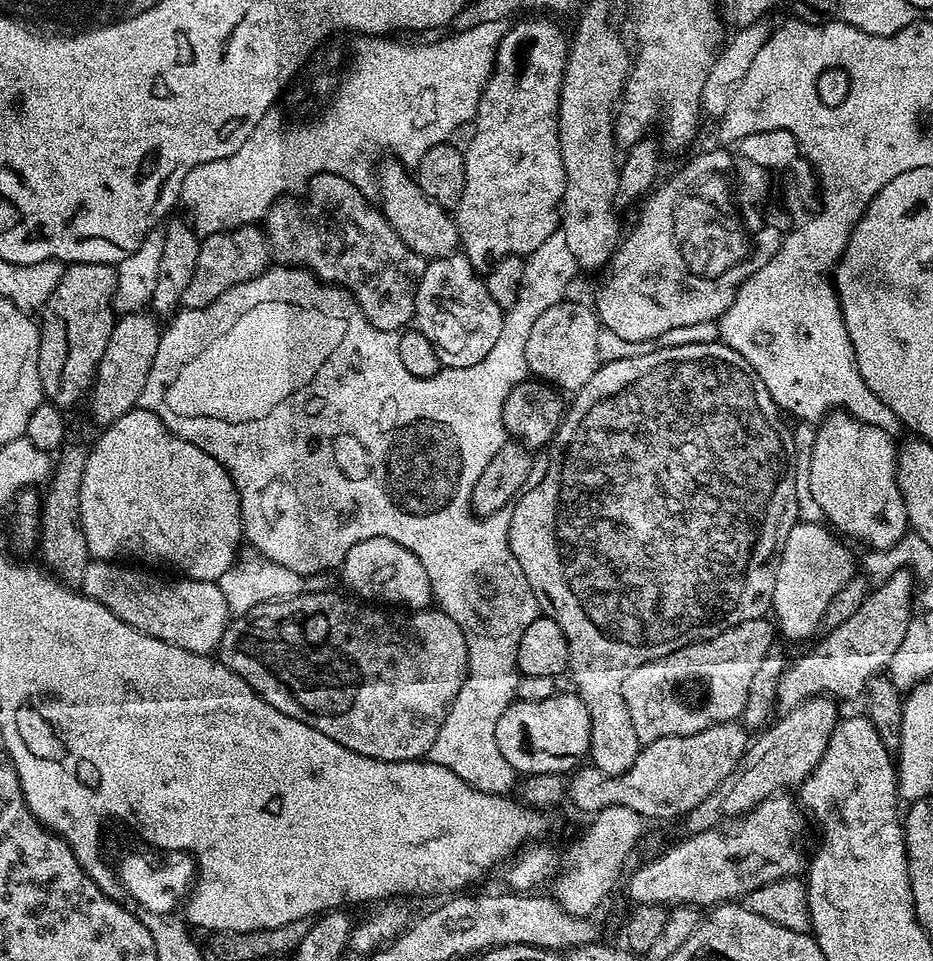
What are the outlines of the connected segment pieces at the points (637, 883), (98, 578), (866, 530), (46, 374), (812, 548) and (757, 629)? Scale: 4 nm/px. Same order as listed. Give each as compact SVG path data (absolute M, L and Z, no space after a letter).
M791 795L771 796L746 815L729 819L723 826L685 835L685 840L642 865L629 878L631 903L690 904L708 910L717 904L739 901L749 892L775 880L799 877L806 868L806 852L804 856L804 848L800 845L806 816L801 805L788 796Z
M89 559L86 570L82 570L79 591L102 602L110 614L122 618L126 626L142 634L150 634L150 638L182 646L182 650L190 650L199 656L215 653L230 623L226 602L217 581L187 578L163 580L152 572L139 572L136 568L139 567L125 566L111 560Z
M844 410L828 413L817 428L812 452L806 457L810 464L810 494L822 506L824 520L837 533L853 536L872 550L897 544L909 526L906 502L902 502L902 490L898 490L898 444L892 441L893 433L856 420Z
M111 264L67 265L39 313L38 378L42 382L44 400L58 409L74 407L83 396L85 399L92 387L96 367L118 319L114 311L117 286L116 268Z
M797 522L778 553L774 564L776 581L771 611L779 635L781 632L788 640L811 641L817 635L816 627L821 627L830 598L834 598L834 594L838 594L838 590L842 590L854 575L852 556L843 544L845 541L836 539L840 539L837 533L823 523Z
M771 619L747 620L714 638L699 640L697 644L682 650L674 650L674 654L638 666L638 670L634 670L626 677L626 682L622 682L622 698L626 702L626 710L630 710L630 722L634 722L634 734L638 734L641 745L667 736L698 734L710 726L739 721L750 694L750 682L754 674L758 674L762 658L773 651L772 632L774 636Z

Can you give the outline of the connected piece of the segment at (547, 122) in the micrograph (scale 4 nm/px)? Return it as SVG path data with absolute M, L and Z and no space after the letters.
M532 14L529 20L520 20L516 25L509 27L504 33L502 42L496 51L496 64L492 67L490 78L484 87L484 93L480 95L478 110L472 137L468 140L468 148L463 149L465 160L465 190L462 191L462 198L454 209L453 220L459 232L460 245L463 255L478 270L485 269L504 257L520 256L525 257L538 247L542 246L546 238L559 229L560 205L564 202L564 187L566 186L566 174L564 173L564 163L560 153L560 143L558 142L558 106L560 105L560 87L564 77L564 63L568 57L569 37L564 36L564 32L555 24L552 19L544 14Z

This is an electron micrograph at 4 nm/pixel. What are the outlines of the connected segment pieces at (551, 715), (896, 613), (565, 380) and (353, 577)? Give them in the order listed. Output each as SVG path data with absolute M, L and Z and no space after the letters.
M561 690L550 698L542 698L542 702L516 700L498 721L497 742L502 756L517 774L537 776L571 773L589 755L590 714L586 711L586 702L582 702L582 698L572 690Z
M899 568L890 574L890 578L879 581L869 591L862 606L858 606L858 611L847 622L825 631L825 636L821 635L805 656L798 657L793 664L791 661L780 676L776 695L777 709L786 713L803 700L815 696L830 696L841 701L851 696L863 697L868 683L887 669L898 646L902 646L902 638L906 638L906 626L910 626L914 615L912 584L914 577L911 571Z
M563 300L550 306L534 322L526 340L524 353L529 373L561 391L579 391L599 368L597 342L601 327L595 309L589 305Z
M368 538L347 551L340 574L353 595L368 602L399 606L410 610L427 609L434 600L432 583L422 562L393 539Z

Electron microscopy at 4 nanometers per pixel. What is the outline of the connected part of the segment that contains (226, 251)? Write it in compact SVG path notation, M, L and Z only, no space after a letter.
M320 173L308 181L306 191L299 198L281 198L269 206L262 221L264 232L256 224L209 231L200 241L198 263L194 265L190 286L182 290L181 305L184 308L210 306L223 292L262 274L275 261L280 266L306 268L316 279L345 288L355 298L364 317L378 330L399 333L407 329L416 315L416 295L426 261L402 242L381 209L375 203L368 204L360 192L363 191L357 185L338 174Z

